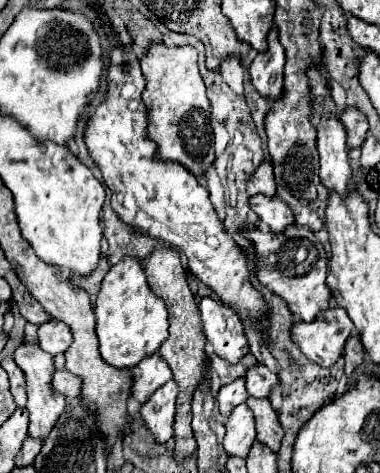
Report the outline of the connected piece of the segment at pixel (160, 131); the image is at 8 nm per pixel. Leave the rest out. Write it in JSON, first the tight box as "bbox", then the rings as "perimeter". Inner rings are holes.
{"bbox":[141,44,213,176],"perimeter":[[[153,44],[147,56],[141,60],[141,70],[147,82],[143,102],[147,106],[147,138],[157,144],[157,160],[179,162],[193,176],[203,176],[213,166],[213,128],[211,108],[205,96],[205,84],[197,68],[197,50],[191,46],[167,48],[165,44]]]}

